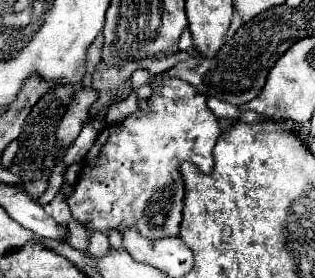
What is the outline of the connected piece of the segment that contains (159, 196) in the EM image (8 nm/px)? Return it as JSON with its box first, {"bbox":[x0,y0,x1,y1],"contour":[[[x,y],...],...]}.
{"bbox":[66,78,220,240],"contour":[[[166,78],[152,88],[152,96],[148,98],[148,112],[136,110],[120,124],[110,124],[98,134],[94,146],[86,154],[76,188],[66,198],[72,216],[86,228],[96,228],[102,232],[108,232],[110,228],[124,232],[124,228],[136,226],[140,234],[154,240],[164,236],[178,236],[184,198],[184,180],[178,166],[180,162],[194,162],[202,172],[210,172],[214,168],[212,148],[220,134],[218,120],[206,106],[206,96],[180,78]]]}

